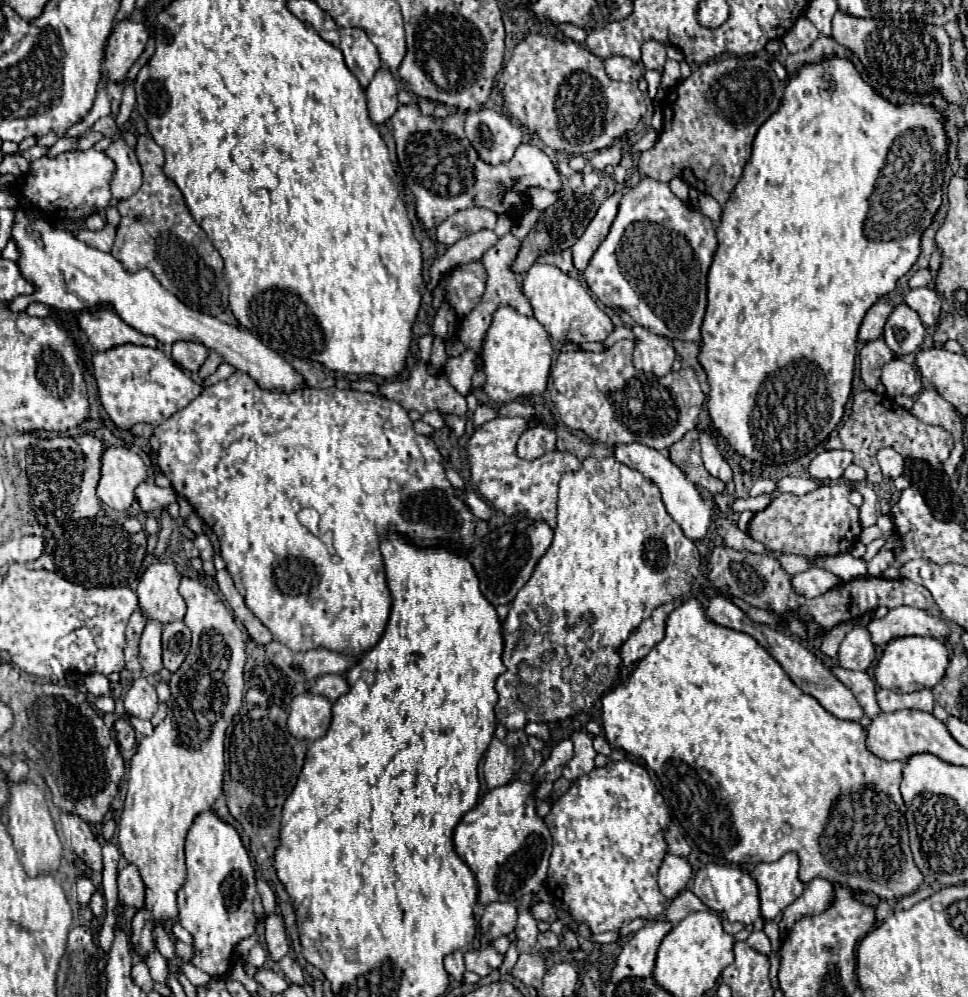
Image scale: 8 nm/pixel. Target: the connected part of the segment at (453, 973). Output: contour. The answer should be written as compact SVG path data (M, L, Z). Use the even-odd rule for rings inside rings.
M454 951L452 955L448 955L444 959L444 967L446 971L450 973L450 977L454 977L456 981L464 981L464 973L466 973L466 967L464 967L464 959L462 959L462 953L460 951Z

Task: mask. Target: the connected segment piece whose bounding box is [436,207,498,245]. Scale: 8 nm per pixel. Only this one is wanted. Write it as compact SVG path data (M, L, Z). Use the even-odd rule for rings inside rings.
M482 207L464 209L464 211L450 215L444 223L438 225L436 239L444 245L454 245L458 239L468 237L476 231L494 229L496 221L498 221L498 215L488 209L482 209Z

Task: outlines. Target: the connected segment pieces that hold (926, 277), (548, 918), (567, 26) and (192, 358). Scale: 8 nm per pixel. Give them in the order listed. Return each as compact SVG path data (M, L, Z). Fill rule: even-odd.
M920 269L920 271L916 271L916 273L908 279L908 285L910 285L910 287L926 287L926 285L930 285L930 281L932 281L930 271L928 271L928 269Z
M536 903L532 907L532 915L538 919L538 921L546 921L546 923L554 923L556 921L556 909L554 905L550 903Z
M560 23L560 25L556 25L566 37L570 37L570 39L574 39L574 41L584 41L586 39L586 33L580 29L580 27L576 27L576 25L572 25L572 23Z
M176 341L172 347L172 357L182 369L186 369L190 373L198 373L200 365L208 357L208 349L194 341Z

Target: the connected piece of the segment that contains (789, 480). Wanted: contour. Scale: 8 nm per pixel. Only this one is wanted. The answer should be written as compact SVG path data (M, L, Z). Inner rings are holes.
M784 477L778 481L778 491L772 493L772 497L778 497L780 493L794 493L794 495L804 495L814 489L818 489L822 483L816 479L798 479L798 477Z

